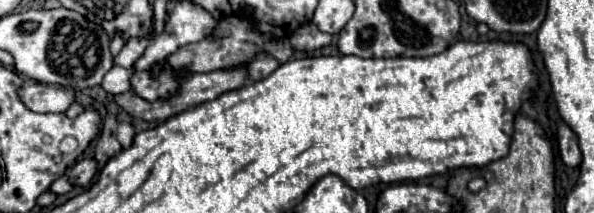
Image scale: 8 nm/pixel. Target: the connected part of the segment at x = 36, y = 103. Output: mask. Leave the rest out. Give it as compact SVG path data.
M31 79L19 87L19 97L35 113L63 113L73 103L73 93L53 85L41 85Z

